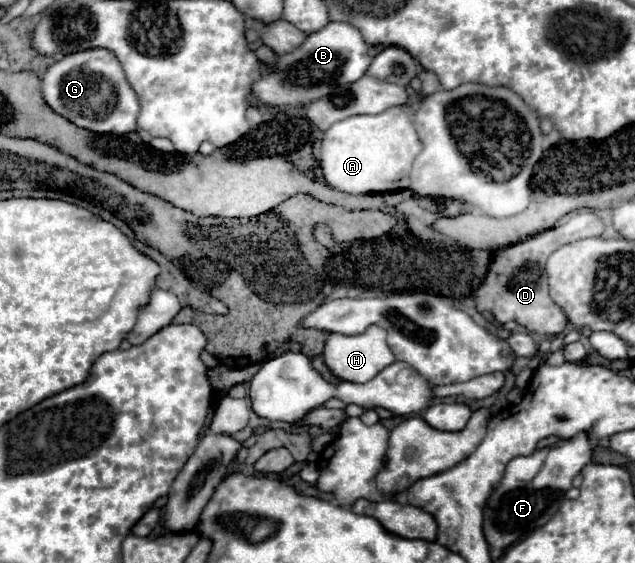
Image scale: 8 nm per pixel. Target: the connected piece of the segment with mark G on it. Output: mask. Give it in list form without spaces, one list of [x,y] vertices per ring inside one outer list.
[[[106,48],[66,54],[52,62],[42,74],[42,98],[56,114],[64,116],[80,128],[118,136],[138,130],[138,96],[126,82],[124,70],[116,54]]]

